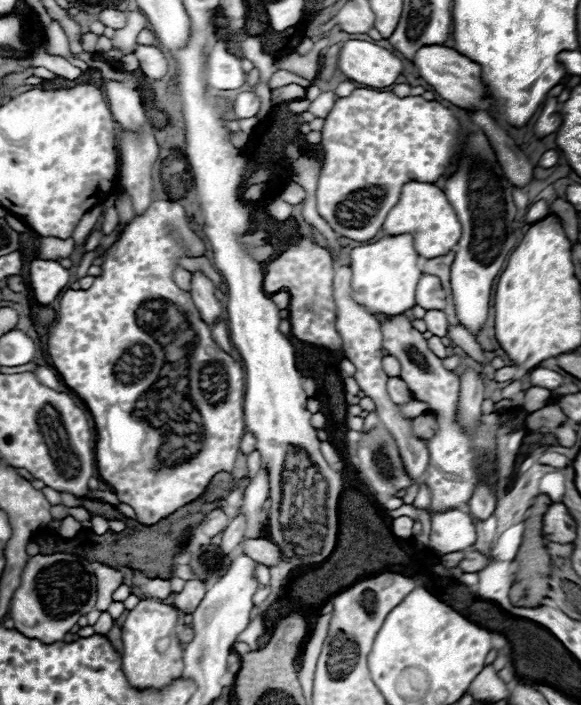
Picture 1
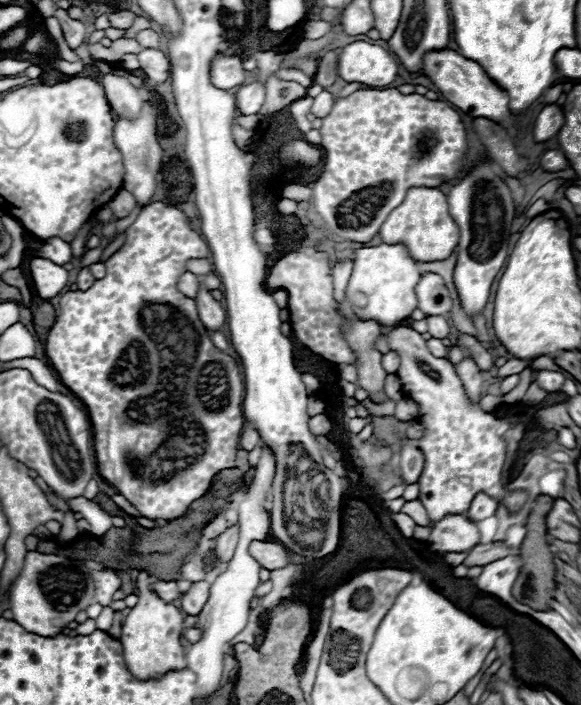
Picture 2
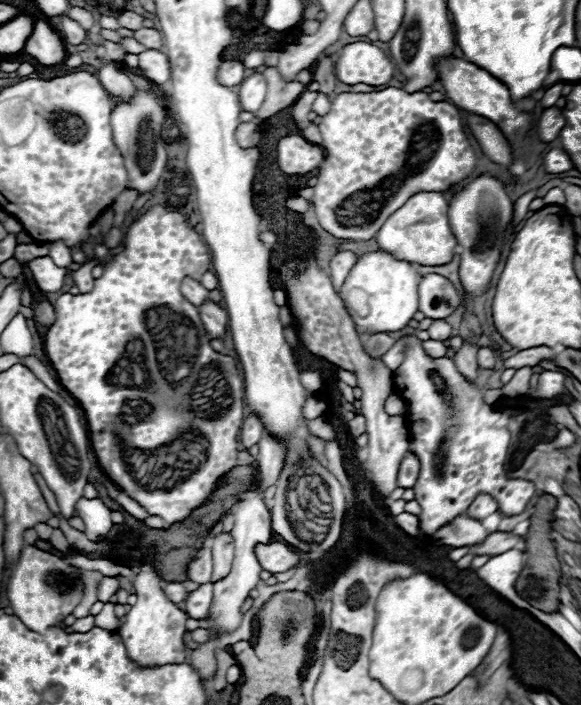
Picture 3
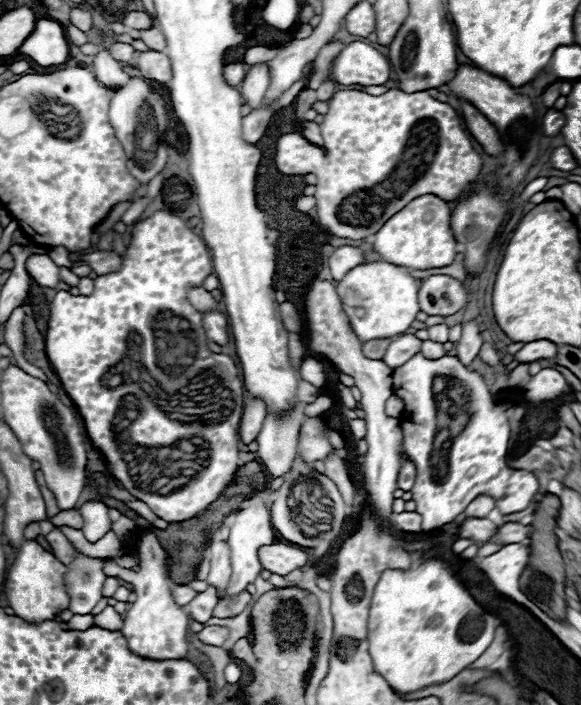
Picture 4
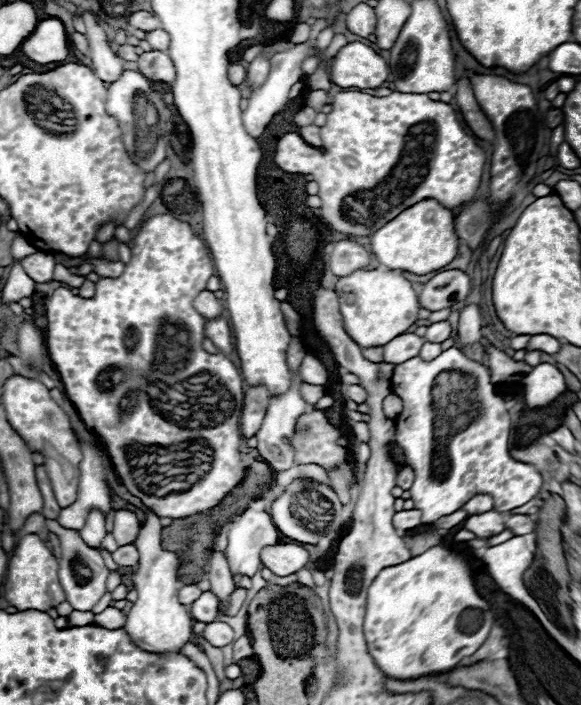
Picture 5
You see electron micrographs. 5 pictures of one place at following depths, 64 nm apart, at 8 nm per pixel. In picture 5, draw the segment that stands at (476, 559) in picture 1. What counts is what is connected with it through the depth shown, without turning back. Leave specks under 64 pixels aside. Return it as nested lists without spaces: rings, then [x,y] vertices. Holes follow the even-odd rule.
[[[506,514],[506,528],[510,528],[516,534],[528,534],[536,528],[536,518],[528,516],[528,514]]]

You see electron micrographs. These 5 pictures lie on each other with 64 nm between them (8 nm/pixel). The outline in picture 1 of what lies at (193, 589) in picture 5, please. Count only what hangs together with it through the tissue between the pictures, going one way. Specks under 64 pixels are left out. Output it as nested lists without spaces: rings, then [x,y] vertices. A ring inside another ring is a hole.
[[[146,578],[138,590],[146,596],[152,596],[152,598],[168,598],[172,594],[172,588],[170,588],[170,580],[162,580],[162,578]]]

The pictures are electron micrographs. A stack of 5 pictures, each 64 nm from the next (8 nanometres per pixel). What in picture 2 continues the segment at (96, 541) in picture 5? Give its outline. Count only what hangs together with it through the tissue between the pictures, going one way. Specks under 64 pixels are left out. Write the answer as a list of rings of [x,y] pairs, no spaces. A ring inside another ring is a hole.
[[[80,496],[70,502],[70,508],[84,516],[84,520],[94,528],[94,536],[102,536],[112,528],[112,516],[106,510],[102,510],[100,504],[96,504],[94,500]]]

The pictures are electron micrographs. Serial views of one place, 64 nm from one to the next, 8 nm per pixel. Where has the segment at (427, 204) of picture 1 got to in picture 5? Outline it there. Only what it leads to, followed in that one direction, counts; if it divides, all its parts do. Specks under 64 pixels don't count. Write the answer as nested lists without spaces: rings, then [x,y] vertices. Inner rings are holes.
[[[422,200],[400,212],[396,218],[376,230],[376,234],[372,234],[372,254],[390,270],[404,270],[412,274],[428,274],[440,270],[458,254],[460,238],[456,234],[454,222],[456,216],[450,208],[444,208],[434,200]]]

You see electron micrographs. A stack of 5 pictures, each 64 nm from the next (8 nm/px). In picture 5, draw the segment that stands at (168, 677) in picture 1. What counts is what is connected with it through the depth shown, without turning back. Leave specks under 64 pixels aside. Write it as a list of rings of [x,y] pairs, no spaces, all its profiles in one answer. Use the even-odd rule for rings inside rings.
[[[142,548],[140,550],[140,562],[138,572],[132,574],[134,588],[138,590],[138,602],[134,602],[132,610],[126,614],[126,632],[130,638],[146,652],[178,652],[184,642],[192,636],[194,618],[190,610],[180,604],[178,590],[182,588],[182,582],[178,580],[178,566],[180,556],[176,552],[158,550],[158,548]]]

